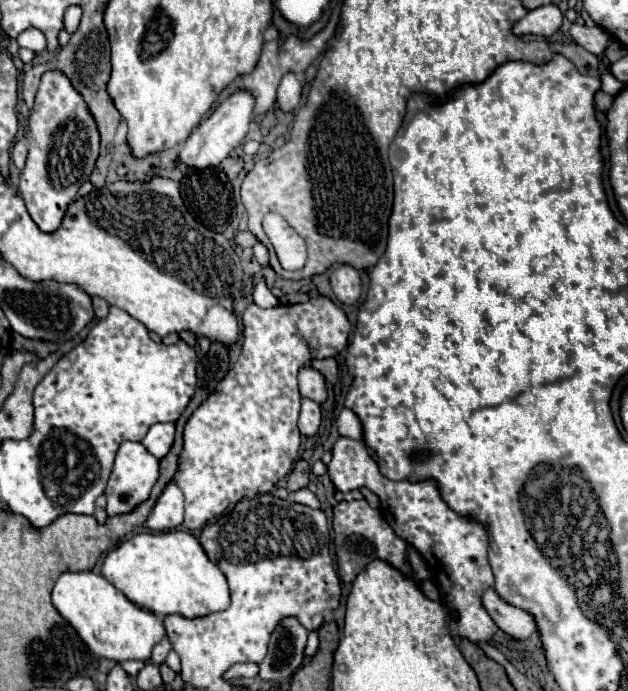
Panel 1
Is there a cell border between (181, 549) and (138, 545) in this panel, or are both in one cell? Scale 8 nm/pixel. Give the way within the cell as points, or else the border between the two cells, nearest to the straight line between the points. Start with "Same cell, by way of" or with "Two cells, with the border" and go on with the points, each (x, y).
Same cell, by way of (160, 550)

